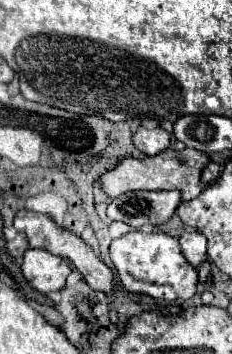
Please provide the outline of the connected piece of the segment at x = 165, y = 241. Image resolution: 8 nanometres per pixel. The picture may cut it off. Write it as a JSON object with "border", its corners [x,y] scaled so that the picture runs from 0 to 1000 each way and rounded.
{"border":[[[547,655],[478,684],[478,740],[513,774],[522,808],[591,836],[642,836],[668,847],[815,847],[849,825],[858,774],[780,712],[772,678],[711,655]]]}

